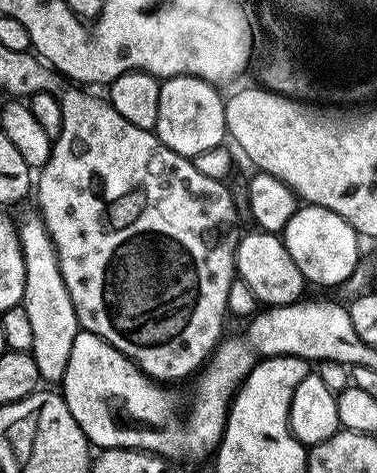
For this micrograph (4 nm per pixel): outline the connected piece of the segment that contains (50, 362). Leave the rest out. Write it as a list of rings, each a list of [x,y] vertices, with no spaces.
[[[41,214],[26,215],[17,220],[18,240],[22,246],[22,256],[26,266],[26,292],[21,306],[26,308],[32,325],[32,349],[30,354],[36,361],[36,369],[40,369],[42,379],[47,384],[61,384],[68,353],[72,353],[72,341],[76,341],[80,330],[76,309],[72,305],[72,297],[64,285],[62,266],[58,263],[58,250],[46,231],[46,222]]]

